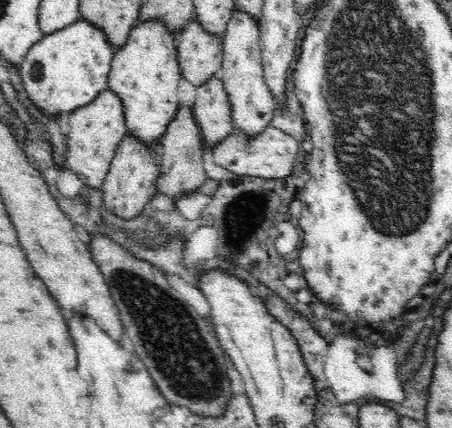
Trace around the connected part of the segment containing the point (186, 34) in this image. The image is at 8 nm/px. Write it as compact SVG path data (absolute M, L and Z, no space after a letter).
M196 19L186 22L177 33L181 75L192 85L201 86L218 75L224 59L223 38L210 33Z

